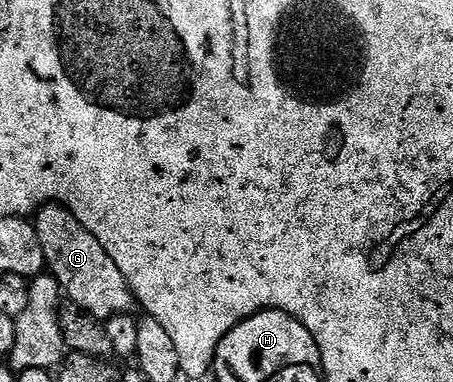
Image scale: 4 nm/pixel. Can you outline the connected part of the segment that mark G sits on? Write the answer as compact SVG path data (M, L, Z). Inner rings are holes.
M47 203L37 210L32 224L38 232L49 276L58 280L58 288L70 296L71 306L83 309L103 323L118 314L129 314L135 304L134 294L126 286L120 269L112 263L100 243L76 218L58 203Z

